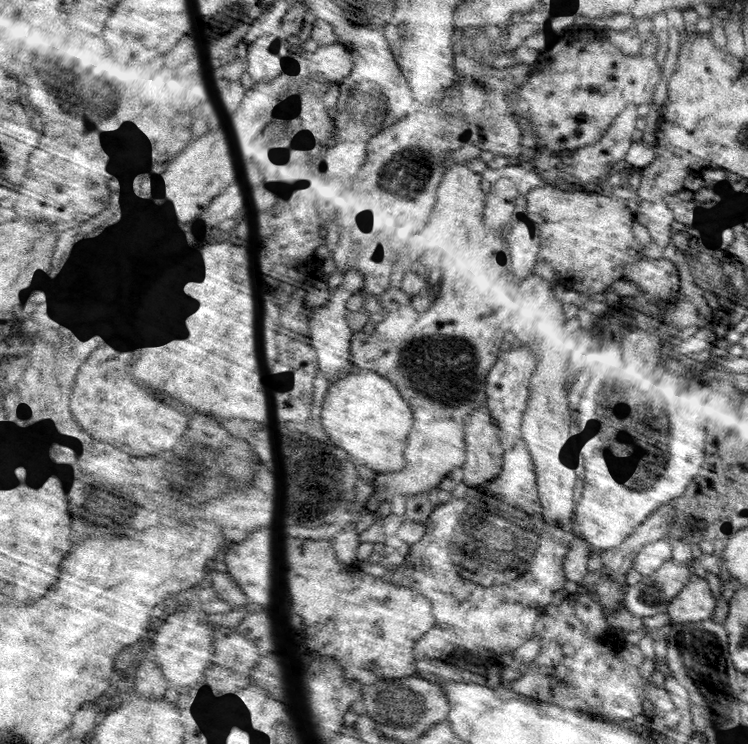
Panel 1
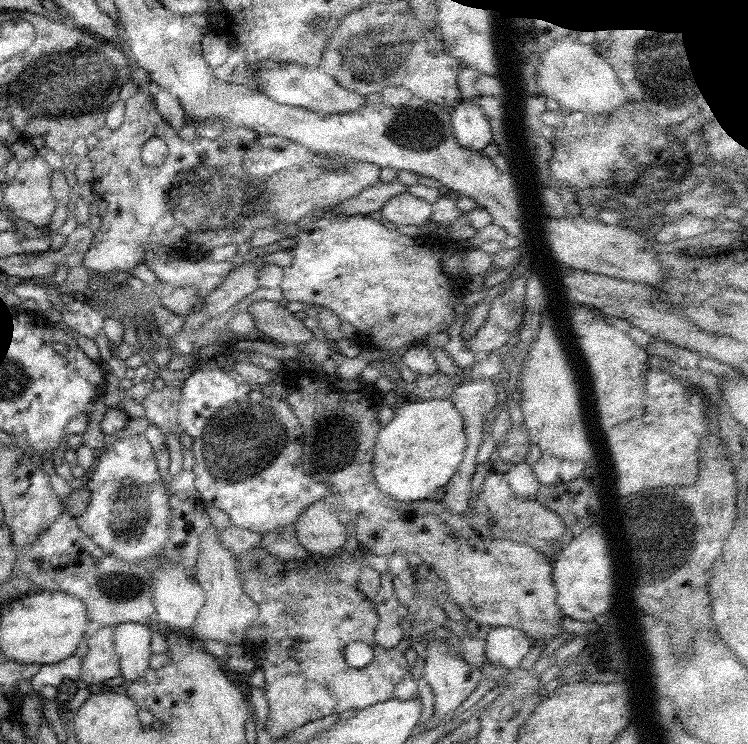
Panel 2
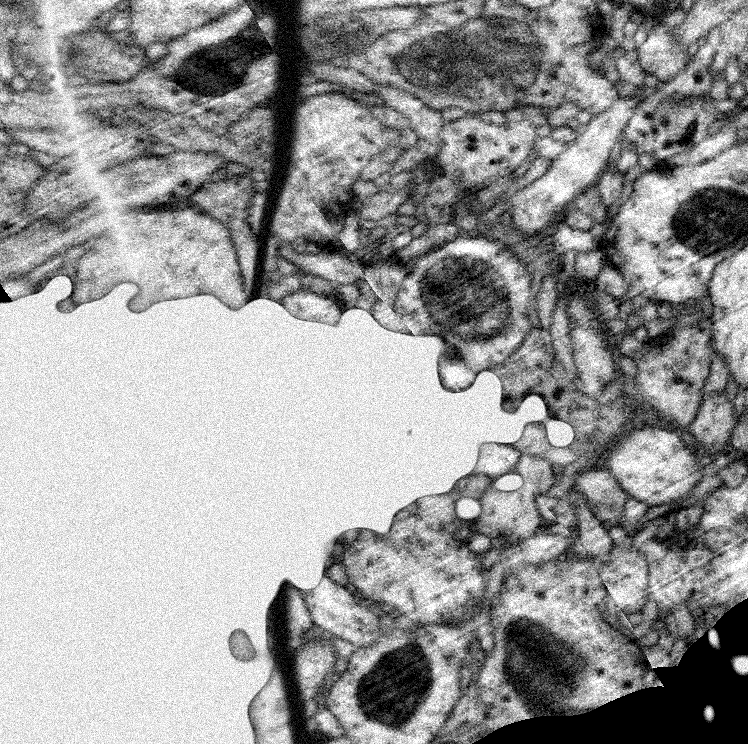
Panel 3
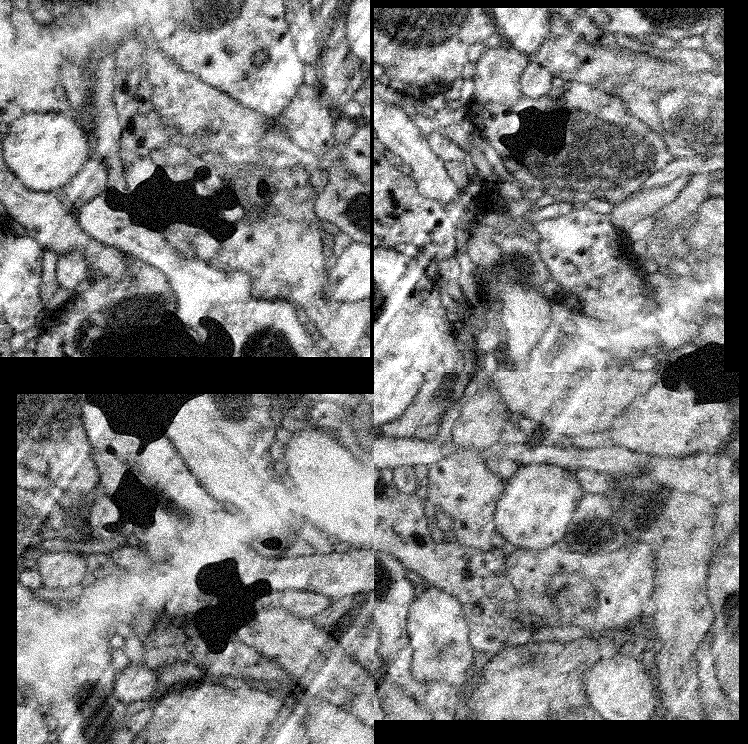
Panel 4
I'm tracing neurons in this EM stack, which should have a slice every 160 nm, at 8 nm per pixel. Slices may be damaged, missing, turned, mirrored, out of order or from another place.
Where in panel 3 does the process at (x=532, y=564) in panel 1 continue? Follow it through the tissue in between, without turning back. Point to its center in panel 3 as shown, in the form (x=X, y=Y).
(x=411, y=560)

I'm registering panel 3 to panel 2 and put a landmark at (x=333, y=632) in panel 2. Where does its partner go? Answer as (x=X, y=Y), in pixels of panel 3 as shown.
(x=404, y=521)

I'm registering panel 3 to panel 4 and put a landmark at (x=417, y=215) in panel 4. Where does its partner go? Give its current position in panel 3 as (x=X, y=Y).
(x=647, y=136)

